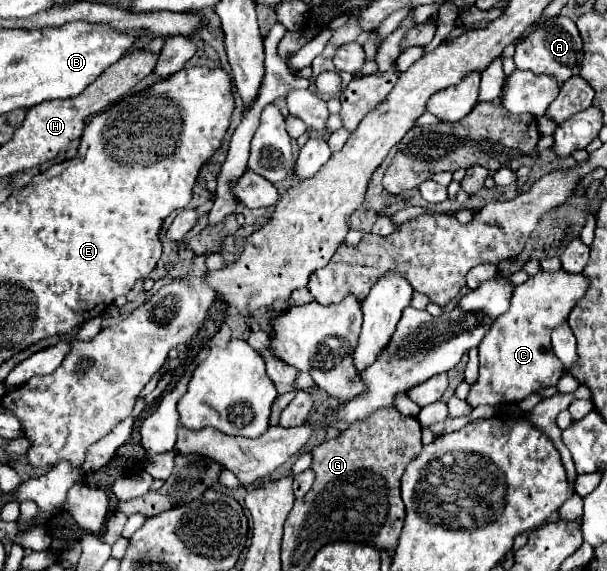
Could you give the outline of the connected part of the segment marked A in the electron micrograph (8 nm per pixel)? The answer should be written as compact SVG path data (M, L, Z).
M556 16L544 24L536 32L532 32L522 44L516 46L514 64L522 70L532 70L534 74L548 74L556 78L558 86L562 86L568 78L580 72L580 54L582 54L582 38L576 24L566 16Z

